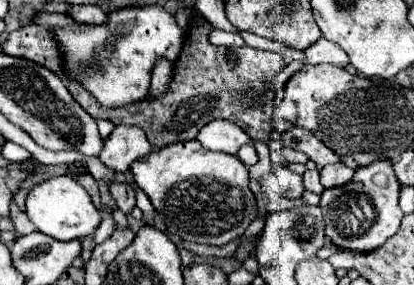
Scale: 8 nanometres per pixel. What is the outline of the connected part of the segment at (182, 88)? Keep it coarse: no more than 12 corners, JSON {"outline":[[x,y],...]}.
{"outline":[[192,21],[170,89],[106,109],[66,87],[94,119],[138,125],[154,149],[210,119],[266,143],[278,53],[216,47]]}

